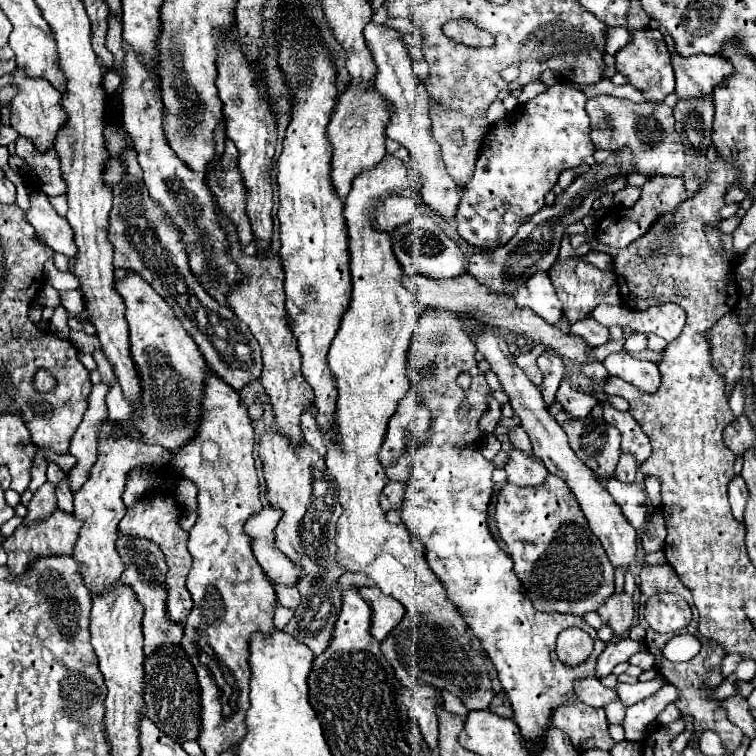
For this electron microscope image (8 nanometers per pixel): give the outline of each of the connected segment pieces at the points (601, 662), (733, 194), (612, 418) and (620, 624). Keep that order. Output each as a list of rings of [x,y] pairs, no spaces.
[[[630,637],[618,641],[618,643],[608,643],[606,649],[600,653],[598,661],[596,661],[596,677],[606,677],[612,673],[612,669],[622,663],[628,661],[630,655],[638,653],[642,649],[640,641],[632,641]]]
[[[738,185],[731,187],[724,198],[727,205],[734,202],[742,202],[748,196],[748,191],[740,188]]]
[[[604,403],[604,419],[620,429],[622,451],[632,451],[636,455],[636,461],[646,461],[650,457],[650,439],[644,431],[640,431],[636,419],[630,413],[616,411],[610,403]]]
[[[614,593],[612,597],[606,599],[606,603],[598,609],[600,617],[604,619],[604,623],[614,631],[616,637],[624,637],[630,627],[632,627],[632,619],[634,619],[634,601],[630,595],[626,593]]]

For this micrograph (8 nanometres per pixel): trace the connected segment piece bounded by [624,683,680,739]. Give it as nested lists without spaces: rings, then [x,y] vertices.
[[[666,683],[660,691],[650,695],[648,699],[626,707],[626,721],[624,721],[624,731],[628,739],[644,739],[646,727],[660,715],[660,711],[668,705],[680,699],[680,689],[672,683]]]

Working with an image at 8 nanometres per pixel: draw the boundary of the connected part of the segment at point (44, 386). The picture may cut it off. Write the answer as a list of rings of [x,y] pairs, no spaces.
[[[38,371],[34,383],[36,383],[38,391],[50,391],[54,387],[54,379],[52,379],[52,375],[48,375],[48,371]]]

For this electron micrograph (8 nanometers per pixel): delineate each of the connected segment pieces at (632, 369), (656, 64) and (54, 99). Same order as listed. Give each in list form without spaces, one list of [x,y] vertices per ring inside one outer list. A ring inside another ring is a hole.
[[[626,351],[608,355],[604,361],[604,367],[608,369],[610,375],[620,377],[646,393],[654,393],[660,385],[660,373],[656,363],[646,359],[636,359]]]
[[[640,29],[632,31],[632,41],[616,53],[616,69],[630,79],[630,85],[646,93],[650,101],[662,101],[668,93],[674,91],[674,71],[670,65],[670,51],[658,29]]]
[[[22,67],[14,69],[12,85],[18,89],[16,97],[10,101],[10,125],[24,137],[30,137],[38,151],[48,151],[54,145],[56,131],[64,125],[64,109],[60,107],[60,91],[52,87],[46,79],[32,79],[24,73]]]

